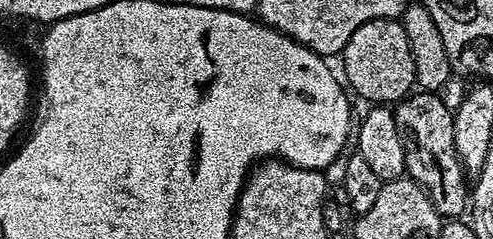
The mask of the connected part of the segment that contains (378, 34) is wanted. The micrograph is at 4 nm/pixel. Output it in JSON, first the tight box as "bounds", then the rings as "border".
{"bounds":[339,18,417,104],"border":[[[396,18],[371,20],[363,24],[363,28],[355,28],[355,32],[351,32],[351,40],[347,40],[339,55],[339,61],[345,69],[344,81],[348,89],[354,95],[357,93],[359,97],[366,98],[369,104],[396,104],[409,97],[417,81],[415,56],[405,27]]]}

